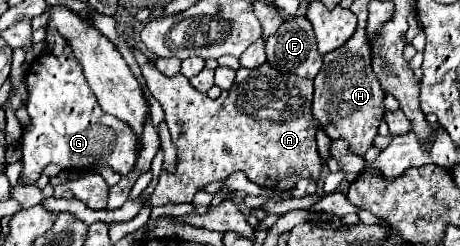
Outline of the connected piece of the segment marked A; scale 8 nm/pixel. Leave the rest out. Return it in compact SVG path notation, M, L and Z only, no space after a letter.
M127 25L127 29L123 31L123 39L131 49L131 53L135 55L151 95L161 103L165 111L165 121L169 125L171 139L177 149L175 171L169 173L167 169L163 169L155 191L147 199L141 197L133 201L127 199L125 205L115 211L89 209L77 197L73 199L47 197L41 201L47 209L55 213L71 211L77 219L81 219L87 225L95 221L111 223L133 219L145 205L157 207L167 203L191 203L193 195L201 187L213 181L221 181L233 171L243 171L257 185L277 191L293 189L299 177L311 177L315 181L319 179L321 159L317 159L319 153L315 153L317 151L315 127L319 123L311 115L311 99L313 99L311 79L281 73L273 69L269 63L263 63L253 71L241 67L237 71L233 87L229 91L221 91L219 99L211 99L207 94L199 93L181 73L171 77L159 73L155 61L137 47L131 25Z

